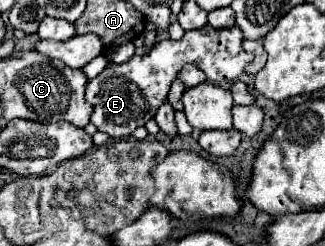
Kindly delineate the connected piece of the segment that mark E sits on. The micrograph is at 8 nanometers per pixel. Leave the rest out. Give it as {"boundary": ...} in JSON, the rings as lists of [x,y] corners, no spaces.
{"boundary":[[[204,25],[202,29],[186,31],[180,41],[162,39],[156,41],[156,45],[144,55],[134,55],[122,65],[108,65],[86,85],[86,101],[94,105],[92,123],[98,127],[98,131],[104,131],[114,139],[132,135],[134,129],[144,127],[146,121],[156,115],[158,107],[166,101],[172,81],[186,63],[198,65],[212,83],[236,81],[244,73],[244,67],[254,59],[252,53],[242,49],[242,41],[244,35],[238,25],[226,29]]]}

